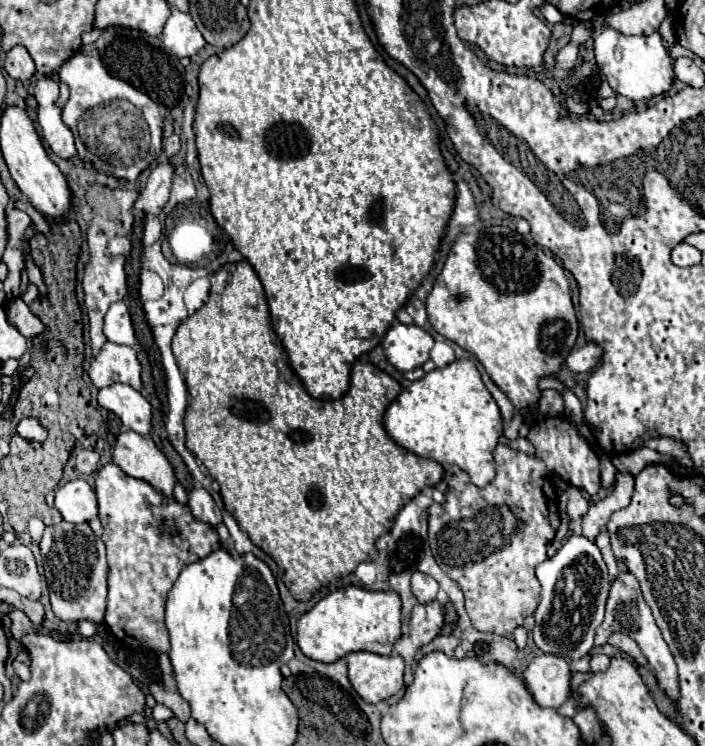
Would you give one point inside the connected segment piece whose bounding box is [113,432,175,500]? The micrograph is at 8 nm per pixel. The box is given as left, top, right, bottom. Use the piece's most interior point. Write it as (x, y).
(137, 455)

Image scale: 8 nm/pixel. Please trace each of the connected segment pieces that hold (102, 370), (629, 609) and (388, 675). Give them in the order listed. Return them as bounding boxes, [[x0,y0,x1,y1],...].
[[87,342,141,390],[595,572,679,700],[345,652,403,704]]

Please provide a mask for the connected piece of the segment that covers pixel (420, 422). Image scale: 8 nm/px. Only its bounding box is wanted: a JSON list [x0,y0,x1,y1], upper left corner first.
[383,360,503,486]

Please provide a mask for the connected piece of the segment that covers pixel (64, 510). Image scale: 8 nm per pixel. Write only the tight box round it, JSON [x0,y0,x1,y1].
[55,478,97,522]

